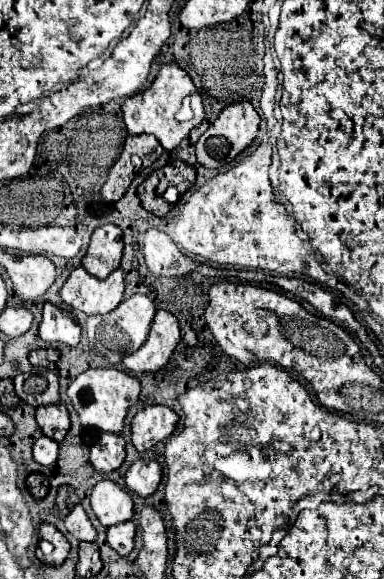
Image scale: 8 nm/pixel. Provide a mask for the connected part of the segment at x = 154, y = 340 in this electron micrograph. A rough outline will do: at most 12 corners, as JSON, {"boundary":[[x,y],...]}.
{"boundary":[[158,310],[146,344],[122,364],[158,372],[172,358],[180,326]]}

